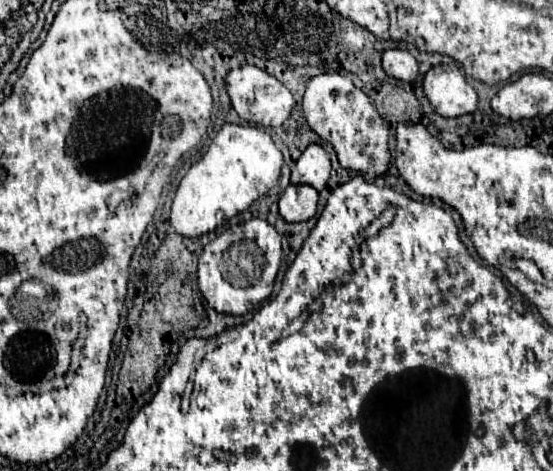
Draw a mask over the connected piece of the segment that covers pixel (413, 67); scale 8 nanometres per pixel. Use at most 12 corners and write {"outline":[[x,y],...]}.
{"outline":[[404,49],[384,51],[384,71],[398,81],[414,81],[416,59]]}

